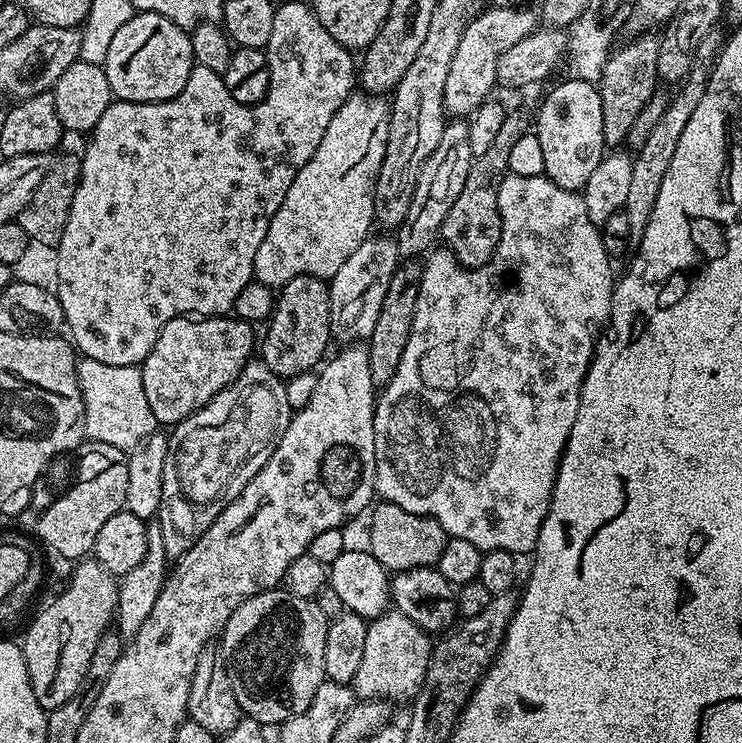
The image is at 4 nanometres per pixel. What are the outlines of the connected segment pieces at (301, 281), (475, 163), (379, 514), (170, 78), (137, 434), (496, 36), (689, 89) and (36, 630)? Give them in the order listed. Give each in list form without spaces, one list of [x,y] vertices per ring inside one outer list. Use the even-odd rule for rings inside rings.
[[[299,276],[290,278],[290,282],[279,289],[276,307],[272,309],[266,324],[268,333],[262,336],[258,344],[259,359],[270,366],[274,374],[287,378],[311,372],[325,359],[324,351],[328,348],[328,340],[333,339],[328,286],[329,281],[320,280],[317,276]]]
[[[509,114],[506,122],[502,122],[502,130],[494,137],[494,142],[486,154],[475,157],[470,166],[470,174],[466,174],[466,183],[462,186],[462,194],[450,206],[450,214],[446,214],[446,222],[442,222],[439,239],[444,240],[443,247],[463,268],[480,268],[487,264],[496,253],[500,241],[502,222],[498,210],[498,190],[502,182],[510,175],[510,150],[518,138],[522,138],[526,131],[524,120],[516,114]]]
[[[387,502],[377,503],[370,513],[372,522],[369,552],[374,558],[378,558],[378,562],[388,569],[389,573],[430,568],[442,558],[442,550],[450,537],[434,518],[410,514],[410,510],[402,510],[402,506],[394,506]]]
[[[136,12],[111,39],[102,67],[116,100],[153,104],[179,94],[190,78],[193,63],[192,38],[185,29],[162,14]]]
[[[87,358],[76,365],[78,382],[84,399],[84,434],[89,441],[98,444],[118,446],[125,450],[135,450],[157,431],[154,410],[150,410],[150,402],[146,402],[146,389],[142,387],[142,374],[135,364],[130,366],[106,366],[106,362],[98,362]]]
[[[486,8],[469,20],[462,42],[458,42],[458,50],[454,50],[450,74],[446,74],[444,103],[447,115],[452,118],[471,117],[477,106],[493,95],[492,88],[497,87],[498,58],[538,28],[537,9],[535,12],[532,8]]]
[[[713,30],[706,34],[706,38],[702,38],[696,51],[696,59],[700,62],[692,65],[686,79],[679,85],[680,93],[677,91],[673,95],[666,114],[662,114],[662,119],[654,126],[654,130],[650,130],[650,138],[646,138],[646,143],[641,148],[635,149],[632,156],[630,187],[623,212],[626,214],[626,222],[630,222],[630,238],[633,242],[639,242],[646,230],[646,222],[650,222],[650,213],[654,210],[654,201],[657,200],[658,190],[662,187],[662,178],[666,178],[670,158],[674,158],[674,150],[678,150],[678,138],[682,138],[682,130],[686,122],[690,122],[690,114],[694,114],[698,102],[702,102],[702,94],[708,85],[710,71],[709,65],[707,63],[704,65],[703,60],[715,61],[722,47],[722,36],[718,33],[719,31]]]
[[[85,558],[75,565],[72,577],[61,596],[56,596],[36,617],[22,639],[26,666],[34,698],[46,710],[62,706],[82,686],[90,658],[105,632],[113,627],[118,606],[117,577],[110,574],[95,558]]]

